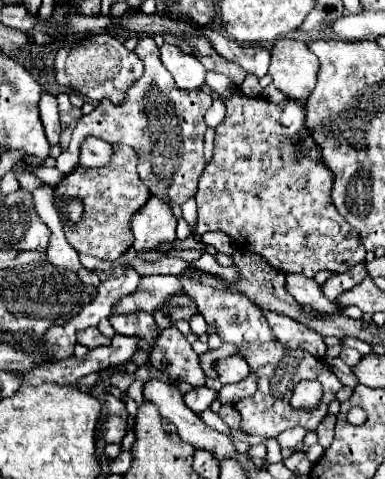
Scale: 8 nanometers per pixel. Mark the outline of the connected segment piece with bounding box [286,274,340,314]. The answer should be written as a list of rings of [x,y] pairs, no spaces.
[[[286,274],[286,288],[302,306],[312,308],[312,312],[336,314],[340,310],[336,306],[336,302],[330,302],[322,294],[322,290],[314,282],[314,278],[306,278],[306,276],[300,276],[300,274]]]

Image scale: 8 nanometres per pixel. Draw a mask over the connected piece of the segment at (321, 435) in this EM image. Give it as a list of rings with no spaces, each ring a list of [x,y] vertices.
[[[329,413],[316,429],[318,443],[324,448],[328,448],[334,439],[334,426],[336,417]]]

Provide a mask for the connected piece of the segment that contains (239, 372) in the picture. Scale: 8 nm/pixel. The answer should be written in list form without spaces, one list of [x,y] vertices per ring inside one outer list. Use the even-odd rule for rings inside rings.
[[[228,356],[222,360],[214,362],[216,370],[218,370],[218,380],[222,384],[232,384],[232,382],[240,382],[250,370],[248,364],[244,362],[244,358],[240,356]]]

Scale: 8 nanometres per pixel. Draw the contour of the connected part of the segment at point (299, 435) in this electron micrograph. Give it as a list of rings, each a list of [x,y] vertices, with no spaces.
[[[298,426],[298,428],[292,428],[292,430],[286,430],[286,432],[282,432],[276,440],[280,442],[280,446],[282,448],[296,448],[302,440],[304,440],[304,436],[308,434],[308,430],[304,430],[302,426]]]

